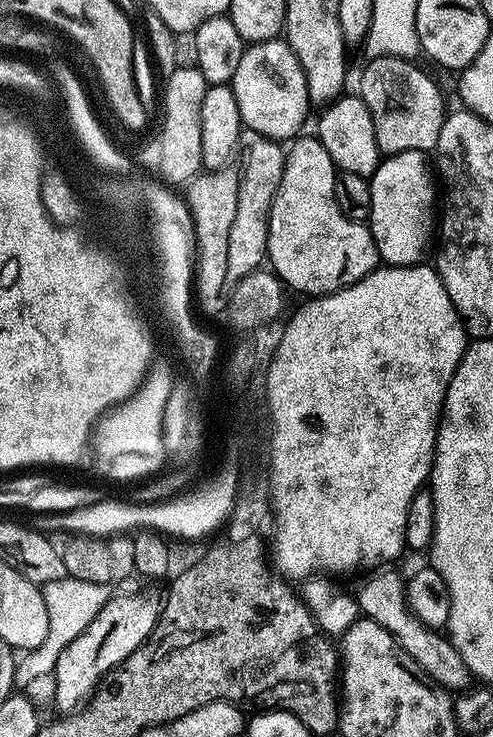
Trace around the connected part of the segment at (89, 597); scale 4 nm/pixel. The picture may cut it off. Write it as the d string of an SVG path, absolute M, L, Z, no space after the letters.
M69 575L62 580L46 582L42 586L42 591L46 602L46 619L49 620L50 627L46 630L46 638L42 641L42 646L25 651L17 659L14 684L20 690L27 689L24 688L27 684L32 684L43 676L51 677L55 673L58 654L62 654L62 650L70 646L70 642L74 642L74 638L78 638L78 634L82 634L82 630L90 626L90 622L94 622L98 610L102 610L102 606L106 606L106 602L110 602L114 595L111 584L82 582Z

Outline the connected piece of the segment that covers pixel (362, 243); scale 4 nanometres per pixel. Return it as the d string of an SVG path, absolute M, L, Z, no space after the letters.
M312 134L293 139L268 215L267 263L272 263L271 271L289 289L305 292L308 298L329 296L357 284L381 263L369 225L342 214L336 197L337 175L336 163L320 139Z

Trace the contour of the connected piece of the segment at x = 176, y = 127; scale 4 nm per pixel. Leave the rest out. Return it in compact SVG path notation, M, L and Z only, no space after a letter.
M179 66L162 84L162 112L164 121L158 124L158 130L164 133L162 149L157 153L153 165L155 171L161 172L169 185L187 185L201 175L202 162L202 98L206 98L206 90L210 87L200 69L195 66Z

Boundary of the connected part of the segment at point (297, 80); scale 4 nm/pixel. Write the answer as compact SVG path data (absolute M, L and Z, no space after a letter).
M275 38L249 45L238 62L230 87L239 104L240 121L249 131L281 142L301 133L300 128L312 103L301 63L285 39Z

